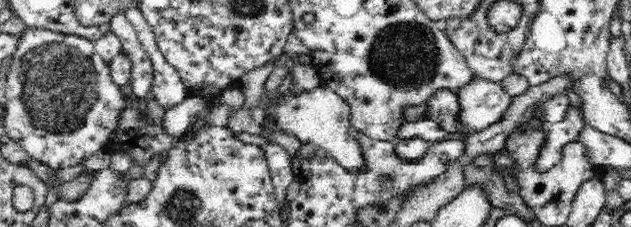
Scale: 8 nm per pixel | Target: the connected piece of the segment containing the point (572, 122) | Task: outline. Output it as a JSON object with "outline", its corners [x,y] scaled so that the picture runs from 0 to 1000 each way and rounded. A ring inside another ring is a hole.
{"outline":[[[902,454],[884,537],[865,542],[867,656],[857,674],[854,740],[862,749],[875,731],[887,696],[884,683],[887,648],[902,617],[914,608],[929,559],[921,471]]]}

